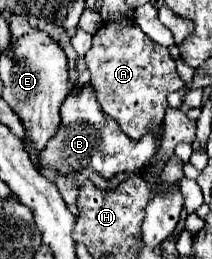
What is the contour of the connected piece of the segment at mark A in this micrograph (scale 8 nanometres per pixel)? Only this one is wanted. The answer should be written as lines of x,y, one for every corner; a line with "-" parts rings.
127,20
127,24
103,24
93,36
93,46
85,54
85,60
103,112
117,120
121,130
135,140
163,122
167,94
185,84
177,76
169,50
147,38
133,20

